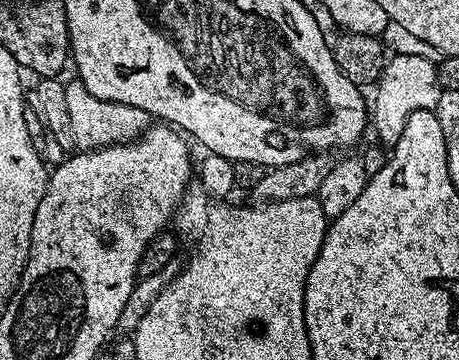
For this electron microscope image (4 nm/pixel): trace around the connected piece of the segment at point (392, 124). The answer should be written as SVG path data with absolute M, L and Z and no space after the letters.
M402 54L394 55L386 61L386 66L382 70L378 79L375 91L377 94L375 100L371 102L371 128L375 130L381 143L387 148L393 147L403 134L403 127L406 123L407 116L413 111L434 109L440 94L438 84L436 65L419 56L403 56Z

